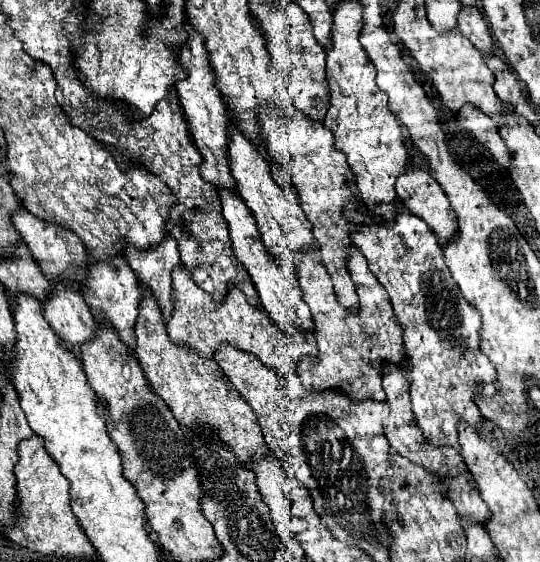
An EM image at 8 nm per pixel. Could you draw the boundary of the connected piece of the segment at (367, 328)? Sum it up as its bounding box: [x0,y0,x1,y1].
[276,247,404,401]

